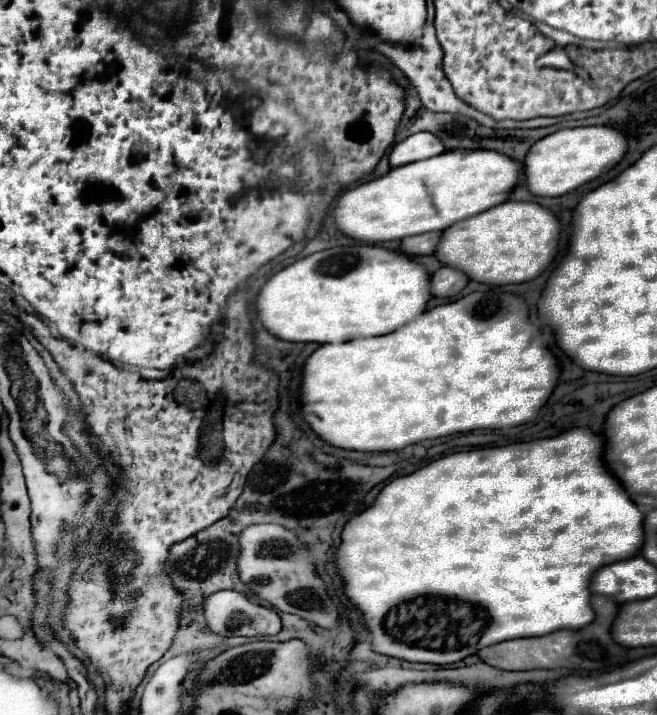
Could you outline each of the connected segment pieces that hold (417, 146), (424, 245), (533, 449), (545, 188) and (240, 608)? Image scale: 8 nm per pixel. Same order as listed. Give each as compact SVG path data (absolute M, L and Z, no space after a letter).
M417 132L417 134L413 134L393 146L393 150L389 154L389 166L397 168L403 164L425 160L425 158L441 154L443 150L445 148L443 148L441 140L437 140L433 134Z
M431 232L431 234L421 234L421 236L411 236L401 240L401 248L407 256L427 256L435 252L435 246L439 242L441 232Z
M573 428L555 438L541 438L533 442L519 442L501 448L479 448L471 452L455 452L419 468L413 474L391 480L375 498L375 502L353 516L343 532L341 546L337 548L337 574L343 582L345 596L355 604L363 618L363 626L371 636L371 648L377 654L407 660L407 662L431 662L431 664L453 664L479 648L487 648L497 642L545 634L525 632L557 632L557 630L579 630L593 622L595 612L591 610L589 580L597 568L627 560L641 550L641 512L629 502L627 492L601 468L601 436L585 428Z
M605 126L565 128L555 134L549 134L537 140L525 156L523 174L527 190L535 196L563 196L577 186L595 180L605 170L613 168L625 156L625 150L625 138L617 136L617 132Z
M221 590L213 592L201 602L201 614L209 626L211 632L219 636L271 636L281 630L281 620L275 610L263 608L259 604L253 604L245 594L233 592L233 590Z

